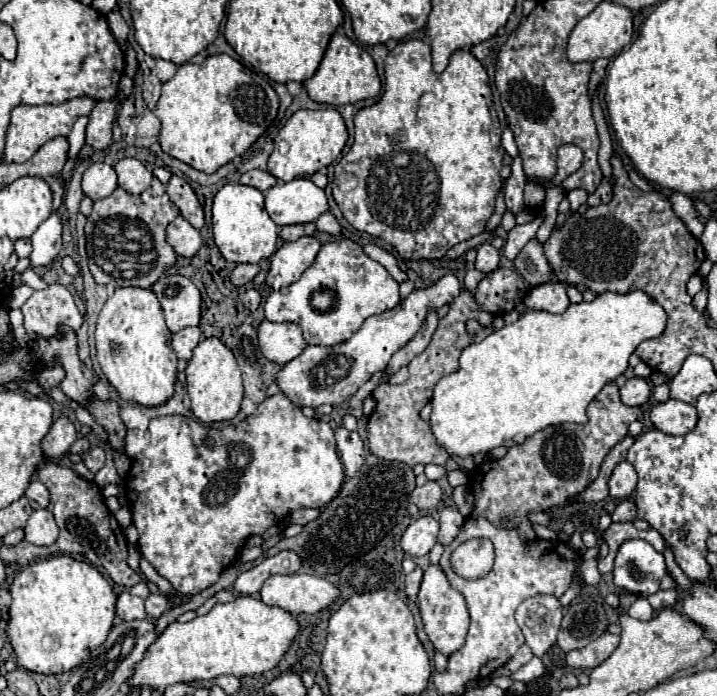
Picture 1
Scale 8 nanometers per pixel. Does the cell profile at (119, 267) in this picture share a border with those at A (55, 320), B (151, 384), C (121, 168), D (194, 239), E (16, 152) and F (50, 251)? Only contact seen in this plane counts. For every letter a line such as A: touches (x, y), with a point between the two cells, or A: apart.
A: apart
B: touches (132, 286)
C: touches (133, 193)
D: touches (166, 232)
E: apart
F: apart

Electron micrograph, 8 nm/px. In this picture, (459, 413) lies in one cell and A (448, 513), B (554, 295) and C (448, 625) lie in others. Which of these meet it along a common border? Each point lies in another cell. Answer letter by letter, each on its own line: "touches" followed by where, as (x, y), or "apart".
A: apart
B: touches (549, 312)
C: apart

